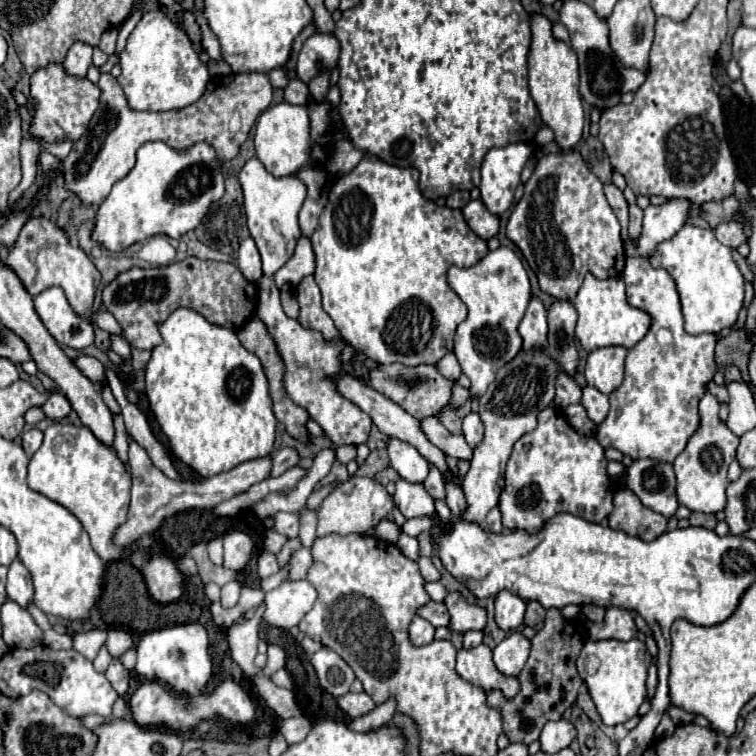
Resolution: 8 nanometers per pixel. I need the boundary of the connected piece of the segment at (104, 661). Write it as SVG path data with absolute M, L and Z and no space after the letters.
M103 645L101 649L99 649L99 653L97 653L97 657L95 657L95 661L93 661L93 667L97 669L97 671L105 671L107 667L109 667L109 663L113 661L113 657L111 657L111 653L107 651L107 645Z

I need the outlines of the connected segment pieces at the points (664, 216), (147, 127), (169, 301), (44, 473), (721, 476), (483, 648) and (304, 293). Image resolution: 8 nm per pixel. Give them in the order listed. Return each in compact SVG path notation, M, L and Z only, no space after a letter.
M671 199L663 205L649 205L643 217L643 229L639 239L627 237L625 251L631 257L651 257L657 245L673 237L687 221L687 199Z
M101 73L99 79L99 109L95 111L87 131L65 157L65 185L77 193L83 203L99 205L115 181L125 177L135 165L137 149L147 141L163 141L173 149L189 149L195 143L209 143L219 161L231 161L255 123L255 119L269 107L273 89L265 73L241 73L215 77L207 83L205 93L183 109L167 113L145 113L129 107L119 81L111 73Z
M187 257L183 261L171 263L163 269L139 269L131 267L119 273L101 293L103 307L113 313L123 329L123 337L131 347L153 349L161 343L159 325L177 307L191 307L205 315L207 321L239 331L243 323L253 315L257 287L241 277L241 271L233 263L203 261L197 257Z
M65 423L47 427L41 449L29 461L27 483L33 491L43 493L45 497L67 507L83 523L95 553L105 563L123 557L123 553L119 553L119 549L111 545L111 535L113 529L121 525L121 521L125 521L131 477L115 451L99 443L87 427Z
M705 393L699 401L699 429L691 435L687 447L675 457L673 467L677 473L677 499L691 511L717 513L725 507L727 467L735 459L739 437L719 419L719 401L711 393Z
M479 645L469 651L461 649L457 653L455 671L459 677L483 687L485 691L501 689L505 697L513 697L519 693L517 677L501 677L501 673L497 673L497 667L491 659L491 649L487 645Z
M305 277L301 281L301 285L295 289L295 297L301 307L297 321L305 329L319 331L327 343L335 343L341 339L331 317L321 307L321 291L319 291L319 285L315 283L313 277Z

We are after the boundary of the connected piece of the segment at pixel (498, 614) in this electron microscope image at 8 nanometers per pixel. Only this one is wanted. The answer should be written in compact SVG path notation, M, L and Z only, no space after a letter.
M501 591L495 597L495 621L503 631L515 631L523 625L525 601L511 591Z

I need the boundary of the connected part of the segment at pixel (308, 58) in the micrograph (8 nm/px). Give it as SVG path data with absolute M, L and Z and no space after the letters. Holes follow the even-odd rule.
M315 33L311 35L297 59L297 79L303 83L309 83L321 69L333 69L337 65L339 57L339 41L335 35ZM301 73L313 73L313 75L301 75Z

